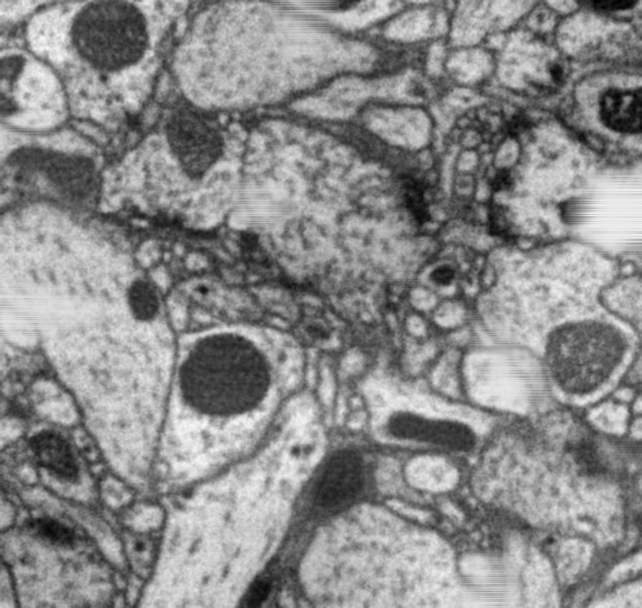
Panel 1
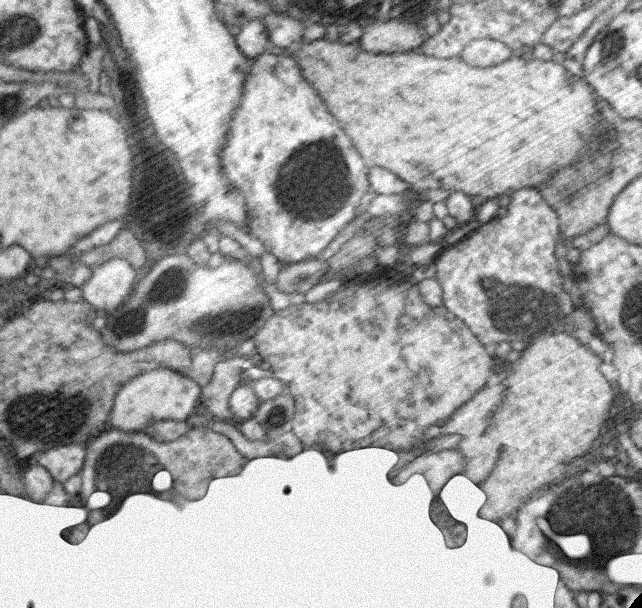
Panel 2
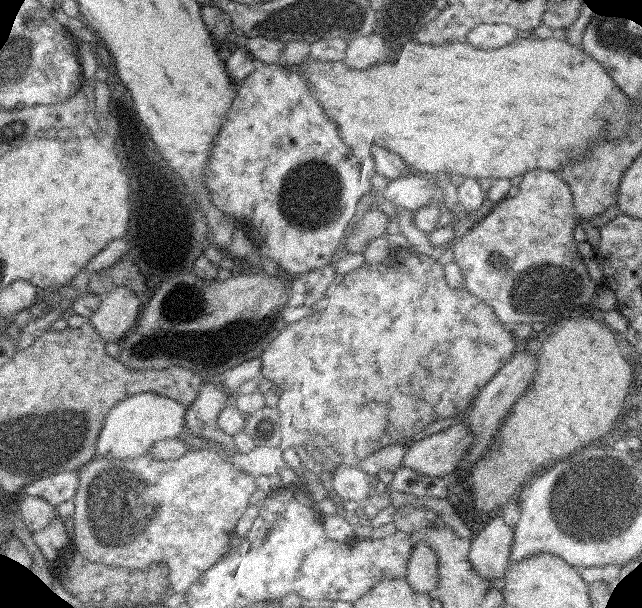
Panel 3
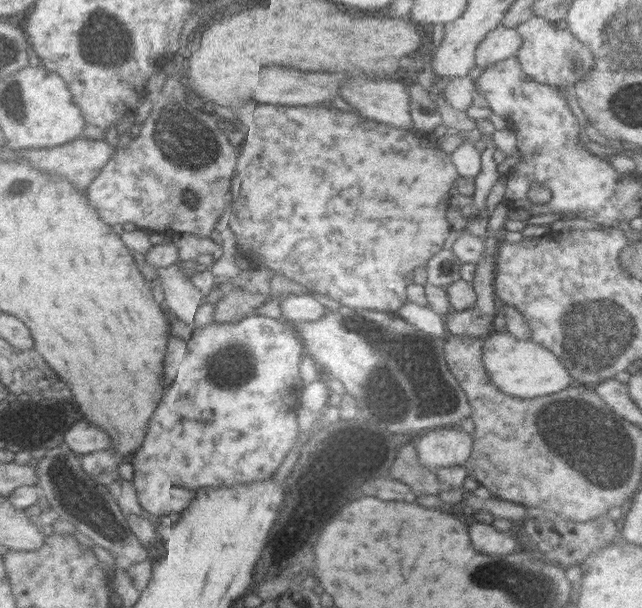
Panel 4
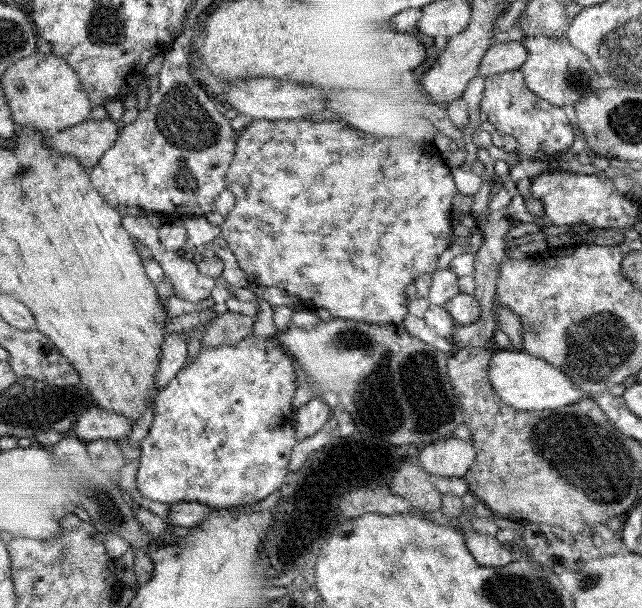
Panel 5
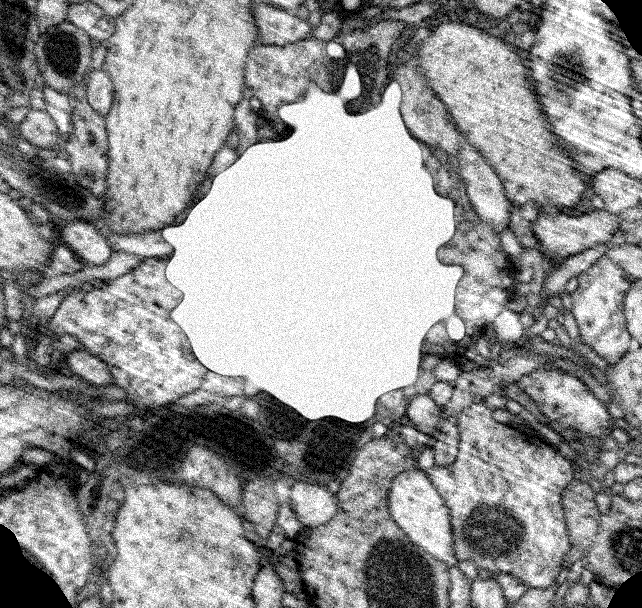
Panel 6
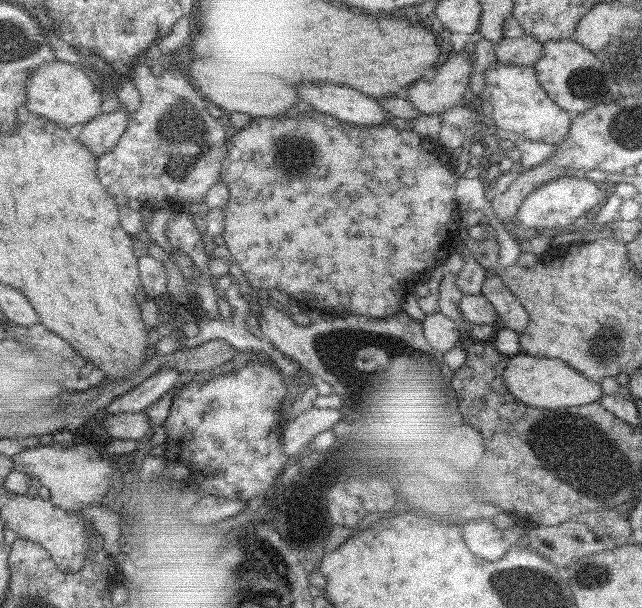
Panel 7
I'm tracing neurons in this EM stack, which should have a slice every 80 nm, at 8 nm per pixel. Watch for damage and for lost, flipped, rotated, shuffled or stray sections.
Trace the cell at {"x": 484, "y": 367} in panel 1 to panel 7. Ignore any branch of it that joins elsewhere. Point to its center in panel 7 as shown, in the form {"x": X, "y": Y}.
{"x": 538, "y": 383}

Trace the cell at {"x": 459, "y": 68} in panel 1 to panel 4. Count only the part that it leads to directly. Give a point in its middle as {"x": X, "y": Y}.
{"x": 500, "y": 44}

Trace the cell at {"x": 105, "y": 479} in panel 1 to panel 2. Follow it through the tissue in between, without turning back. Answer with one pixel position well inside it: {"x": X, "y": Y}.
{"x": 281, "y": 31}

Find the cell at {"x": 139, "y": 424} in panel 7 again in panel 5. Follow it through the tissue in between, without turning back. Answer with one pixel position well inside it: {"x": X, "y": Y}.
{"x": 97, "y": 424}

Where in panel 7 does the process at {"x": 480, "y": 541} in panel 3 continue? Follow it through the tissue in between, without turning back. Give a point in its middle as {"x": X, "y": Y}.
{"x": 458, "y": 14}

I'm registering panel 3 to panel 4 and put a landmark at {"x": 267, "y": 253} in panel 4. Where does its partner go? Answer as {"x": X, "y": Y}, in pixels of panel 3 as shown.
{"x": 388, "y": 268}

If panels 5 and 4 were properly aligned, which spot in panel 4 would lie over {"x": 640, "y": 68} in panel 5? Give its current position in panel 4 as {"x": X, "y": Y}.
{"x": 641, "y": 53}

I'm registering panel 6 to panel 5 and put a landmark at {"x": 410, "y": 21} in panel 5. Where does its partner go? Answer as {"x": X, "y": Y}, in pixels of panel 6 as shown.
{"x": 583, "y": 165}

